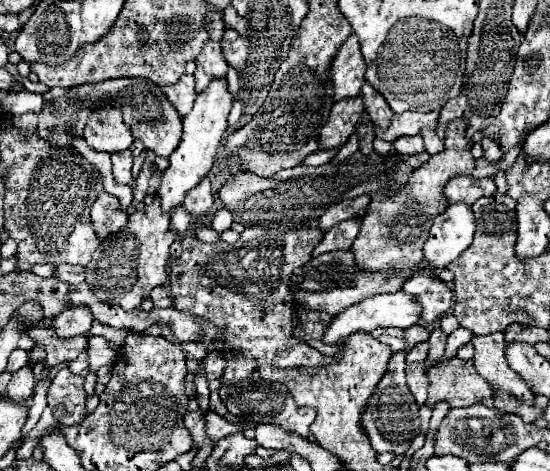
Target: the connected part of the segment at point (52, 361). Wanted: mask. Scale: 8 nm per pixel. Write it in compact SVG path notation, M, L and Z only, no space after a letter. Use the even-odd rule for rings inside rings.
M46 326L32 328L30 336L34 338L36 344L42 344L46 348L48 358L44 362L40 362L44 366L46 364L56 366L56 364L62 364L62 362L76 360L76 356L88 348L88 336L60 338L60 336L56 336L56 332L52 332L52 328L46 328Z

